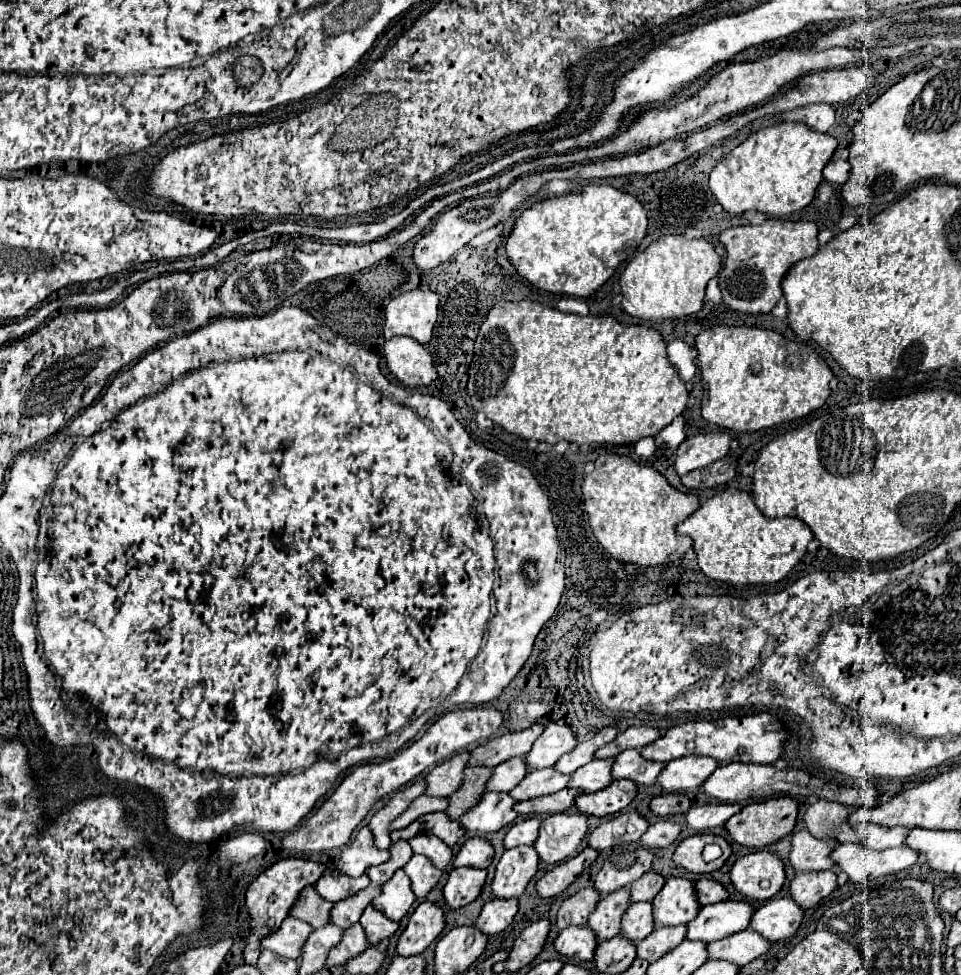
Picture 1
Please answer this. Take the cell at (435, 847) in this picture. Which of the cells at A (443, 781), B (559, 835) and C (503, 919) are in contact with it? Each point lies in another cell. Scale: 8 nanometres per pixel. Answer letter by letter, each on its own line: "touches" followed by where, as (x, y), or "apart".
A: apart
B: apart
C: apart

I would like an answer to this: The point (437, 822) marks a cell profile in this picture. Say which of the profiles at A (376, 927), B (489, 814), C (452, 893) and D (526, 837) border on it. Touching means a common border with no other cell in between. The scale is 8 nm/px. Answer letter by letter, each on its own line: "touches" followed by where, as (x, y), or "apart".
A: apart
B: touches (462, 825)
C: apart
D: apart

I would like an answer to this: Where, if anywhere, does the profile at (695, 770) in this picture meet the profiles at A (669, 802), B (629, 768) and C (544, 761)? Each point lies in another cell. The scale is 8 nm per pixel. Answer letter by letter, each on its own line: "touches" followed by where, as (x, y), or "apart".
A: touches (676, 792)
B: touches (660, 773)
C: apart

